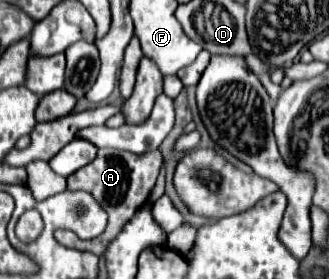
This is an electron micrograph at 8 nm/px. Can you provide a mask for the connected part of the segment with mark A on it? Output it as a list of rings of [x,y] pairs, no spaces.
[[[99,149],[97,157],[89,165],[85,165],[83,169],[79,169],[73,175],[67,177],[67,189],[71,189],[71,191],[75,191],[75,189],[89,191],[105,207],[105,211],[109,215],[107,229],[103,231],[103,235],[99,235],[91,241],[81,241],[71,231],[57,231],[55,233],[57,241],[65,247],[73,247],[73,249],[81,249],[81,251],[91,251],[95,255],[103,255],[107,251],[109,243],[121,233],[123,225],[147,201],[147,197],[149,197],[149,193],[151,193],[151,189],[157,181],[161,163],[163,163],[163,157],[161,157],[159,151],[147,151],[147,153],[141,153],[141,155],[135,155],[135,153],[129,153],[129,151]]]

